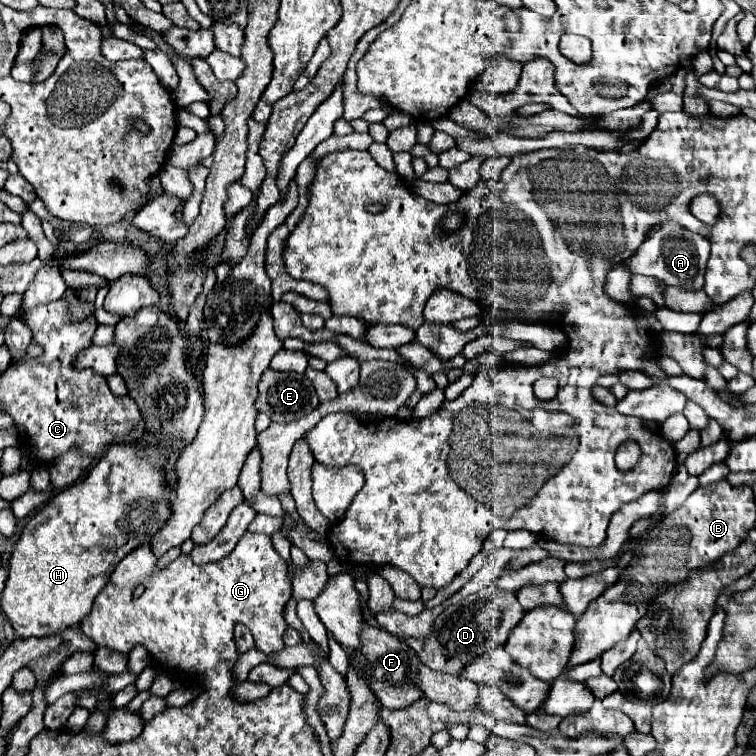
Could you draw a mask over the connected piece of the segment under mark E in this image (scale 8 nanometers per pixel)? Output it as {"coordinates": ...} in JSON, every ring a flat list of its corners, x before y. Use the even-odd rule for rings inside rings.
{"coordinates":[[268,369,258,383,258,411,274,411,274,421,278,423,290,423,294,419,300,419,318,405,320,401,306,375]]}

